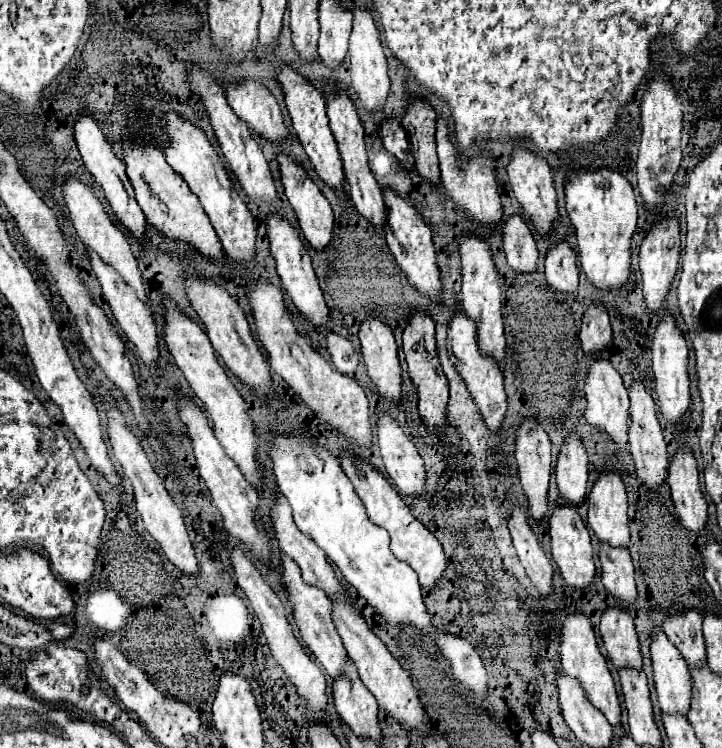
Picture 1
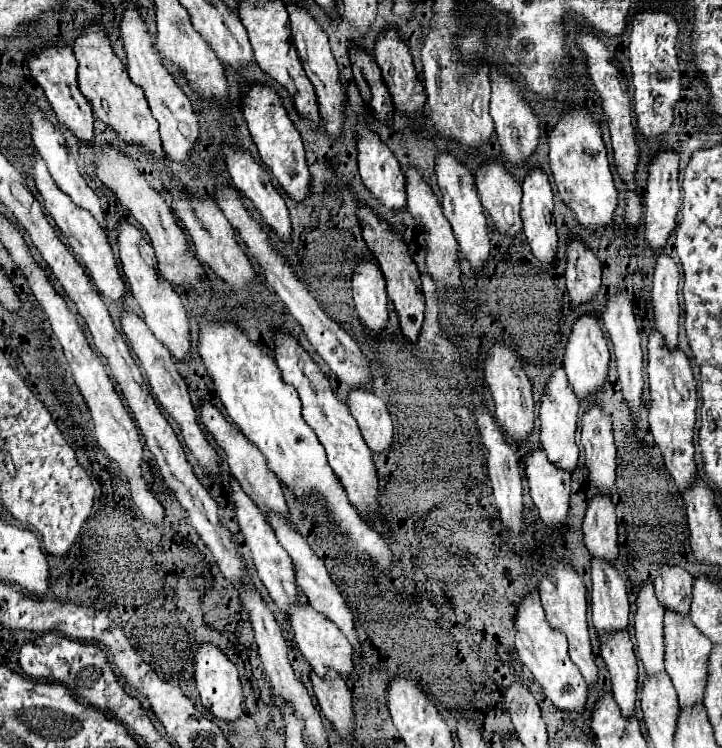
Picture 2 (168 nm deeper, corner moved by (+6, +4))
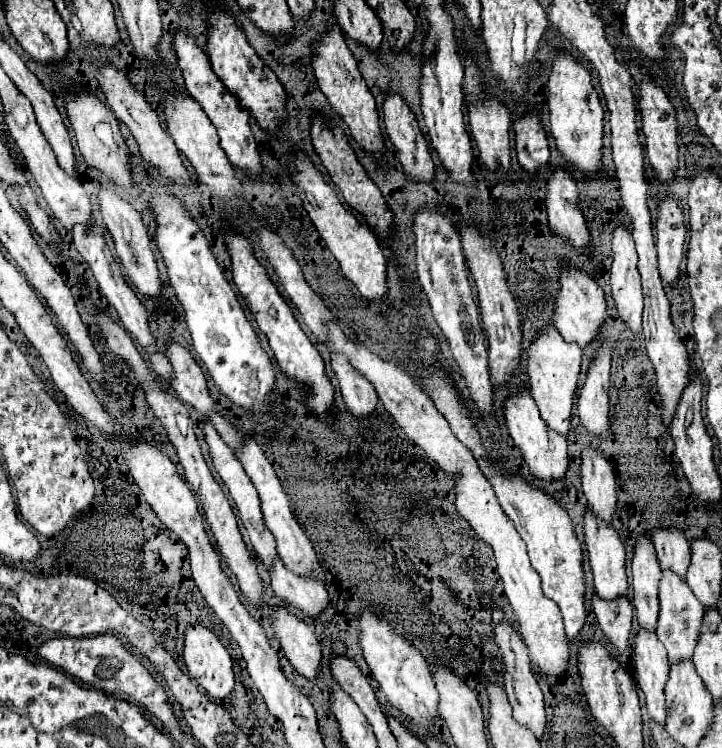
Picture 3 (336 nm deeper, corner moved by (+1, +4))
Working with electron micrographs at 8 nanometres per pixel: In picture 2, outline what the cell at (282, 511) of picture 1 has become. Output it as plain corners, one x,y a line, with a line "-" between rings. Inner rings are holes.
200,398
200,420
202,424
206,426
206,430
214,436
214,442
216,446
220,446
226,456
228,456
228,466
230,466
230,472
232,476
242,484
242,488
254,498
254,502
260,506
260,510
264,512
264,516
268,516
268,512
280,512
284,516
288,516
288,508
286,508
286,500
284,500
284,494
282,494
282,488
280,488
280,482
278,478
270,472
268,464
266,464
266,458
262,456
262,452
258,452
258,446
256,444
250,444
250,440
246,440
242,436
242,432
238,428
234,428
222,414
220,410
210,402
210,400
204,400

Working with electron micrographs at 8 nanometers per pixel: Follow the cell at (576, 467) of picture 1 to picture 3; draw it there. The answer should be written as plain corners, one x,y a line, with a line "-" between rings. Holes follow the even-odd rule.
545,326
529,350
531,396
539,408
545,424
553,432
557,432
565,438
571,432
571,414
573,414
573,400
575,400
577,382
579,382
581,356
583,356
583,350
575,348
575,344
565,342
563,336
553,326

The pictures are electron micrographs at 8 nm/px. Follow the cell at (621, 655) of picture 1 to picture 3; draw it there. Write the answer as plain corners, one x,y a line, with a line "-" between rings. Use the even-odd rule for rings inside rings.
587,510
587,514
585,514
585,544
587,544
587,552
589,552
591,572
593,572
593,576
595,576
595,592
597,592
597,596
599,596
601,600
617,600
617,598
627,596
627,588
629,588
629,584
627,584
627,570
625,570
625,548
623,548
623,544
621,544
621,540
619,540
619,534
615,532
615,528
613,528
611,524
607,524
607,522
603,522
603,520
595,520
595,516
589,514
589,510

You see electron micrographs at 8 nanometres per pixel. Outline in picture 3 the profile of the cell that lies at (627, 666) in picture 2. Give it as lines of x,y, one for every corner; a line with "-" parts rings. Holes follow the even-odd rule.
593,596
593,612
597,616
603,634
617,648
619,656
629,656
631,652
629,636
631,636
631,620
633,620
631,602
627,598
603,602
597,596

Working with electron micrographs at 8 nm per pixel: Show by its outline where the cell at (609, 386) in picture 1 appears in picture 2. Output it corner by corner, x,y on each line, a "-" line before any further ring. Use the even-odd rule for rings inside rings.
586,312
572,324
572,332
568,336
566,352
564,352
564,370
578,398
586,398
602,390
608,378
608,362
610,362
610,352
608,352
606,336
602,332
602,322
594,312

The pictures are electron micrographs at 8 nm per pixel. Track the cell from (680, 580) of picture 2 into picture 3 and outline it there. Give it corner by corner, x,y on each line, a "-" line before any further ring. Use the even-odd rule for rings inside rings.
661,530
653,538
655,550
657,550
657,560
661,570
671,570
679,574
679,578
685,580
685,574
691,564
691,548
689,542
685,540
683,532
679,530

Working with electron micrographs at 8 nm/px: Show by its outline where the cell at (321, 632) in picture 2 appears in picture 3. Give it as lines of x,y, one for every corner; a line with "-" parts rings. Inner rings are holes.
281,560
269,574
271,588
281,600
285,600
285,606
301,612
303,616
309,616
313,622
319,620
319,616
327,610
329,596
325,586
319,584
317,580
293,576
293,572
289,572

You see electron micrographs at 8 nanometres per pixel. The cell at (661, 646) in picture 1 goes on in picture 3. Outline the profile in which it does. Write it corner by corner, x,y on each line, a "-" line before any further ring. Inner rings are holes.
639,538
631,564
633,572
633,606
643,630
657,630
659,620
659,584
661,568
655,558
655,548
647,538

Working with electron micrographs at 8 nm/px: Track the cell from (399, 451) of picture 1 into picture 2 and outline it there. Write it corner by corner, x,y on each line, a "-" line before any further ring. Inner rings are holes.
354,388
348,394
348,410
356,418
362,438
372,452
384,452
392,446
392,420
378,396
366,388

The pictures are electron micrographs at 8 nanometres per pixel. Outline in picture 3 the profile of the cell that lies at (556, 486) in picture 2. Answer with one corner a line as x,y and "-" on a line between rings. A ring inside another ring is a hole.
529,390
513,392
507,402
503,404
505,408
505,418
507,418
507,428
513,438
513,442
519,446
525,464
529,466
531,474
541,480
541,482
557,482
561,480
567,470
569,470
569,456
567,456
567,440
559,436
557,432
549,432
547,424
541,420
539,410
529,396

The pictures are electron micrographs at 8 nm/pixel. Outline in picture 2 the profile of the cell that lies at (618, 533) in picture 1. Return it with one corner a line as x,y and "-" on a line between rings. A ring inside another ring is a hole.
592,404
582,414
580,442
586,454
588,480
594,492
610,494
616,480
616,446
612,438
612,422
598,404

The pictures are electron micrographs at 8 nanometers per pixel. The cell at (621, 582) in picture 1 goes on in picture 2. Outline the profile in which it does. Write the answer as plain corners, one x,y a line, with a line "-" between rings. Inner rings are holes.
596,494
590,498
584,524
584,542
590,554
598,558
606,558
610,562
618,556
618,526
616,526
616,514
614,504
608,496

